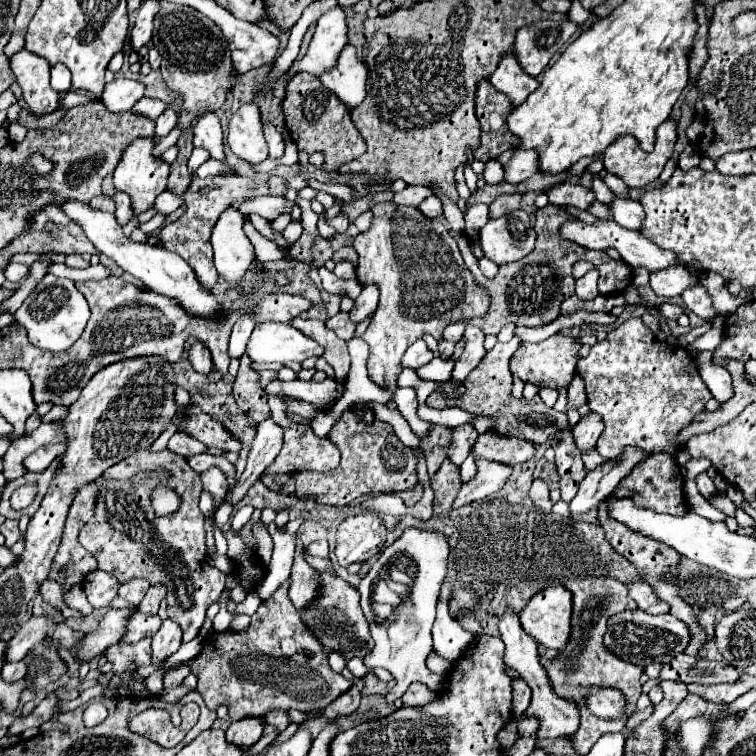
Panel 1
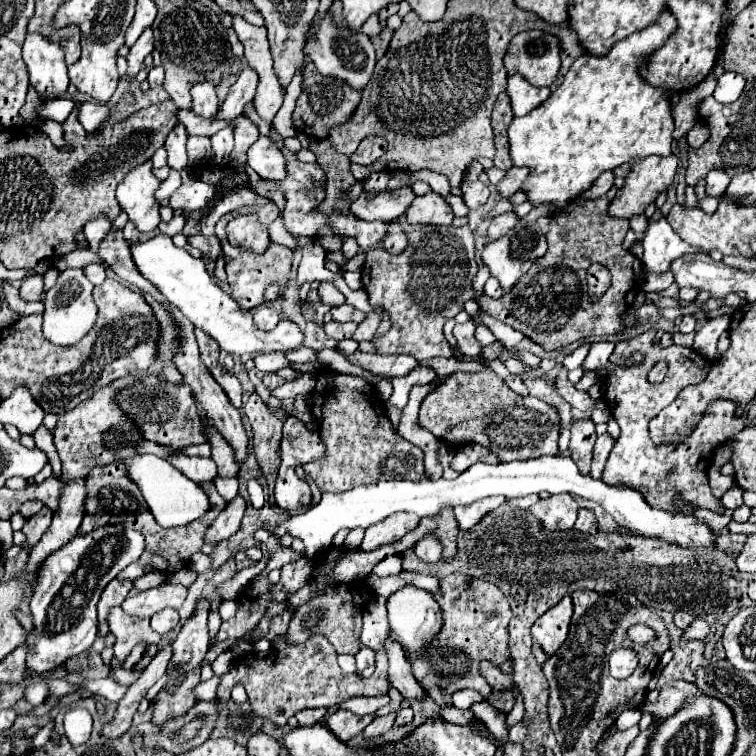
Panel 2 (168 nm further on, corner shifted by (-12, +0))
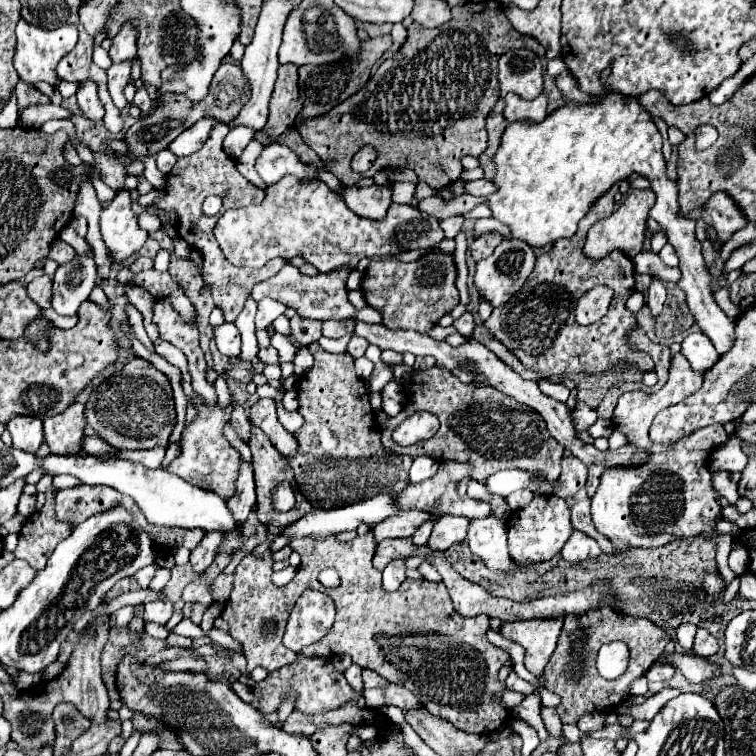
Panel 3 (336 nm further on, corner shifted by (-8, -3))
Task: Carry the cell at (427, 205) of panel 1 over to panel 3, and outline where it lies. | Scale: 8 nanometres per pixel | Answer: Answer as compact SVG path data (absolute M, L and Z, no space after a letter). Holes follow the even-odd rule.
M284 176L266 188L266 200L260 206L226 210L218 218L214 236L234 266L262 268L276 256L286 260L302 256L320 272L330 272L342 264L356 268L360 258L386 258L404 250L436 248L444 238L444 230L436 216L424 214L412 204L392 204L384 220L360 218L322 180L300 182L294 176Z

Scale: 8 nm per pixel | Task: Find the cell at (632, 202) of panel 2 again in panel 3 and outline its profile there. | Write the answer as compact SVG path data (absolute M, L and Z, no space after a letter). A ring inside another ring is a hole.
M632 190L624 202L620 204L618 210L614 210L608 218L602 218L600 222L596 222L590 232L588 232L588 238L586 238L586 244L584 244L584 252L586 256L598 260L602 256L606 256L610 250L614 248L620 248L624 250L624 254L628 254L630 258L634 254L638 254L642 250L642 242L644 242L644 228L646 228L646 218L648 218L648 212L650 208L654 206L654 200L656 200L656 194L654 190Z

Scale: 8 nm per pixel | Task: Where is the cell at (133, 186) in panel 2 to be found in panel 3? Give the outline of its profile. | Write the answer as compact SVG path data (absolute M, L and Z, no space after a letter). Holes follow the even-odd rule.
M120 190L110 206L102 210L100 230L106 248L116 260L124 260L144 246L148 232L138 226L138 216L132 210L130 190Z

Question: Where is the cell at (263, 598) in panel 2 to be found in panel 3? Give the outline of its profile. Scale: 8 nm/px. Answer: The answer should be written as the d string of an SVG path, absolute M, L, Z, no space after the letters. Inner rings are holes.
M372 532L344 544L336 538L324 538L320 542L302 538L292 540L289 546L299 553L302 564L286 586L278 588L272 584L270 556L258 560L248 554L234 572L234 608L224 608L222 618L234 628L234 640L238 640L244 650L250 650L250 654L246 654L250 662L248 672L256 666L272 672L296 660L296 654L282 644L282 636L294 602L306 588L312 588L330 594L338 612L332 630L320 642L306 646L302 654L332 658L346 652L360 668L376 670L388 682L408 686L424 708L464 732L490 734L510 718L510 710L500 706L500 700L490 700L492 692L502 696L504 684L498 682L498 670L510 660L504 648L490 644L486 638L490 616L480 614L468 618L456 614L444 582L436 584L426 578L406 578L400 592L386 594L382 590L382 572L374 570L372 565L377 546ZM324 568L334 568L340 574L338 588L326 588L318 582L318 574ZM270 620L278 624L276 636L260 634L262 624Z

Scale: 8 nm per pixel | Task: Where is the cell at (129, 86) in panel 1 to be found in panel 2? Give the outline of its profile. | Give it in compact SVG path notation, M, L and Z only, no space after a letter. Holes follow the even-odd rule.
M80 103L78 107L78 121L86 127L86 131L96 131L98 125L108 119L108 105L102 105L102 103Z

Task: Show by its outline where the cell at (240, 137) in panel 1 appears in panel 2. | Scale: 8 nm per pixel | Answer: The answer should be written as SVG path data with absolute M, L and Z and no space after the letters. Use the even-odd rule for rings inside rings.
M264 135L248 149L248 165L262 177L282 181L286 175L282 151Z

